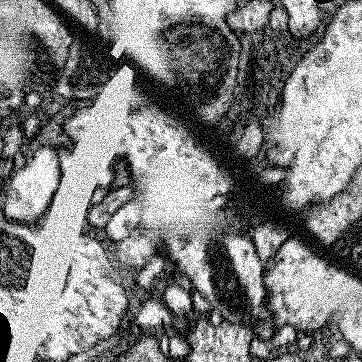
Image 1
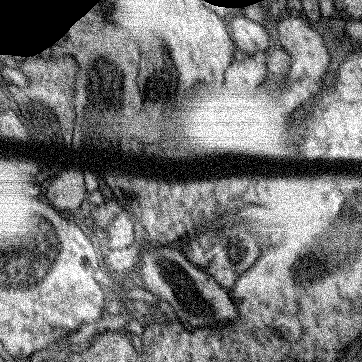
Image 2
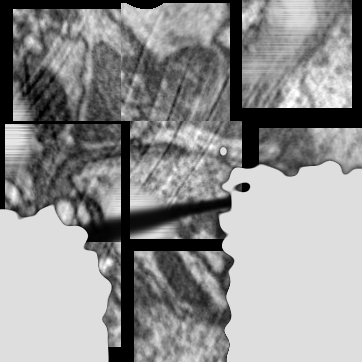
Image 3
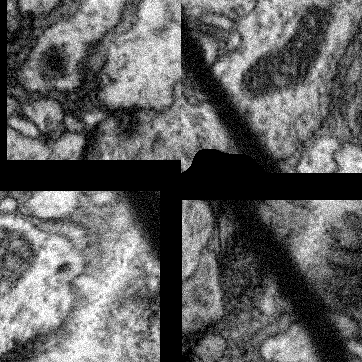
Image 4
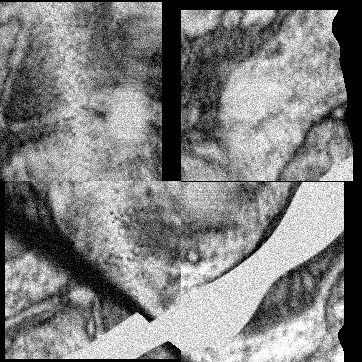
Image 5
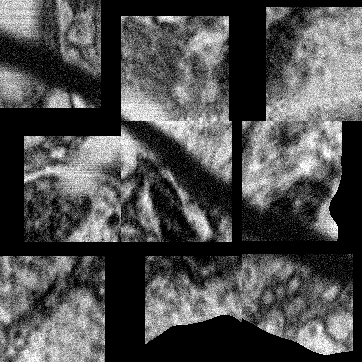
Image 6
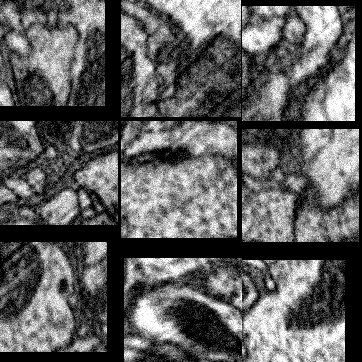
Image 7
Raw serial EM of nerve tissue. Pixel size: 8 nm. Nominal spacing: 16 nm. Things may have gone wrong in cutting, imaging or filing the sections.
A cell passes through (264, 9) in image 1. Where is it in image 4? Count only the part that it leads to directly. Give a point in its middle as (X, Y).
(40, 0)

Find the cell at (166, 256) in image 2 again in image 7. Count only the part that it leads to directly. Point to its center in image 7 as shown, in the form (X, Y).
(219, 328)

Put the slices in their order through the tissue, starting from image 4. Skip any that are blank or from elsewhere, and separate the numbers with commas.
4, 6, 2, 7, 3, 5, 1

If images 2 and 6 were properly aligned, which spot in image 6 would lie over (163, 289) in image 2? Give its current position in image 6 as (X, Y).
(153, 221)

